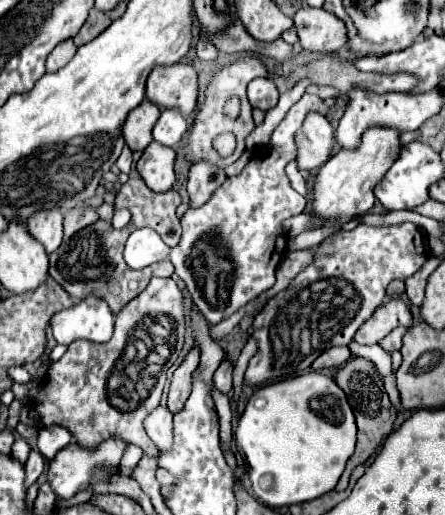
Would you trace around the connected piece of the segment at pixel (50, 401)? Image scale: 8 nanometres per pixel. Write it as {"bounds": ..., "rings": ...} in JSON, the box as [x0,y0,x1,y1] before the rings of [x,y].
{"bounds":[31,277,185,455],"rings":[[[155,277],[147,289],[129,301],[115,317],[115,333],[107,343],[91,343],[91,341],[73,341],[67,353],[55,361],[45,379],[39,385],[39,395],[33,399],[31,405],[43,425],[65,425],[71,435],[77,439],[79,445],[97,447],[101,441],[109,439],[111,433],[119,435],[121,439],[139,445],[149,455],[159,455],[157,447],[145,433],[145,417],[157,409],[163,393],[163,385],[167,379],[167,369],[177,361],[185,343],[185,307],[183,307],[183,293],[179,285],[169,279]]]}

